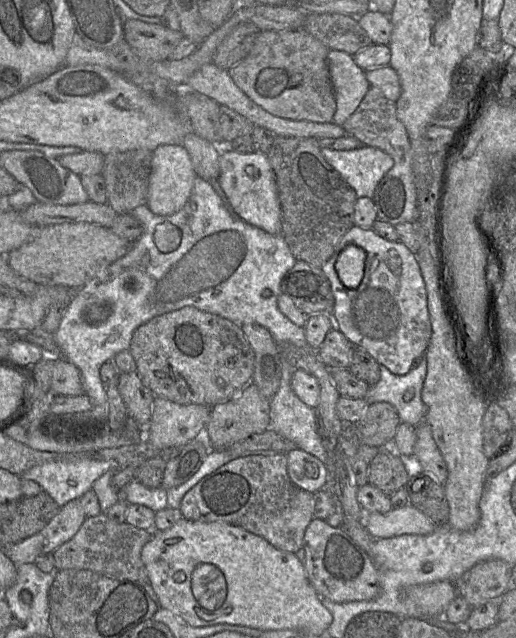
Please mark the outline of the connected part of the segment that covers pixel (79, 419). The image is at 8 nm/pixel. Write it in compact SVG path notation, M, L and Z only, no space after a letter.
M198 175L189 200L178 212L159 216L144 204L135 208L131 214L141 223L142 234L133 242L127 254L114 261L103 274L75 290L64 309L59 327L53 334L57 347L56 357L69 360L79 369L83 390L89 397L92 408L84 413L48 419L42 434L56 441L73 441L74 453L59 453L60 455L30 468L20 477L37 482L59 507L79 499L107 471L119 469L114 461L98 457L98 452L104 449L108 417L108 397L100 377L100 368L117 353L129 349L133 333L140 325L168 312L195 307L239 325L258 324L271 333L278 345L308 347L304 328L295 325L278 309L278 297L282 294L281 282L297 262L282 234L269 234L236 218L210 182Z

